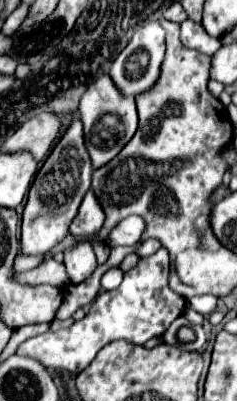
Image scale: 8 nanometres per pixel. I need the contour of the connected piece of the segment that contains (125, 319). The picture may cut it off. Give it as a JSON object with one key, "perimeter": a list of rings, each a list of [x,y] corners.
{"perimeter":[[[161,247],[157,253],[141,259],[133,269],[129,269],[119,289],[99,293],[91,303],[89,313],[81,321],[75,321],[69,329],[59,329],[55,333],[47,331],[43,335],[27,339],[25,343],[21,343],[17,353],[33,357],[41,361],[45,367],[77,375],[95,359],[99,349],[103,349],[111,341],[125,339],[129,343],[143,345],[151,337],[161,337],[165,329],[185,309],[185,299],[169,289],[167,277],[169,277],[169,253],[165,247]]]}

